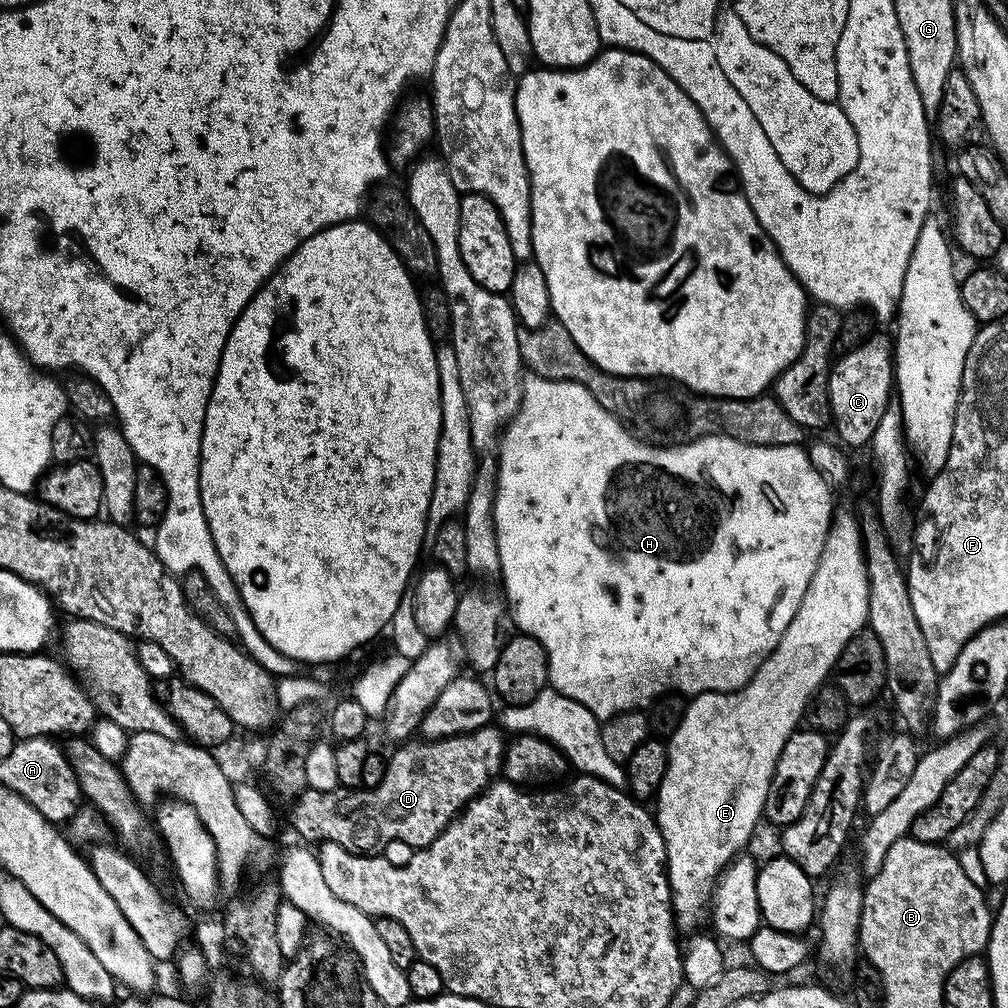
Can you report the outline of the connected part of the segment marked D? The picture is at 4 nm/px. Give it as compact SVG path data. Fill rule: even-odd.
M487 726L458 736L429 739L427 742L423 739L413 739L411 742L401 743L397 747L400 749L392 757L387 757L380 792L372 788L333 792L305 788L291 801L293 830L304 840L329 840L346 851L357 854L379 853L388 843L395 840L406 842L415 850L425 848L430 842L434 842L434 838L438 838L438 834L444 832L448 823L455 820L475 796L480 795L501 775L506 739L504 740L505 733L499 727L494 727L496 726Z

